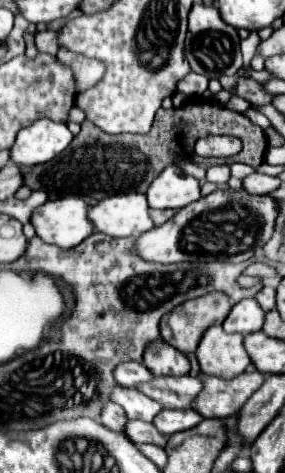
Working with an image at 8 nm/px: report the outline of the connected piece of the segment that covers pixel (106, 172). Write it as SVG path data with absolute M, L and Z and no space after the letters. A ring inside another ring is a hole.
M194 96L188 98L180 108L170 110L160 108L156 112L152 130L144 136L138 134L112 136L96 128L90 120L82 122L80 134L74 136L72 144L58 158L40 166L24 168L24 184L30 190L46 190L50 194L48 198L60 198L70 194L82 196L88 202L88 206L94 206L98 200L120 192L146 194L150 182L178 158L188 158L206 168L227 164L229 158L202 158L194 154L194 142L200 136L210 134L232 134L242 140L242 150L231 157L233 161L244 162L252 168L258 168L264 162L268 142L262 128L252 124L244 114L216 104L214 98ZM184 136L186 136L186 148L184 148Z

